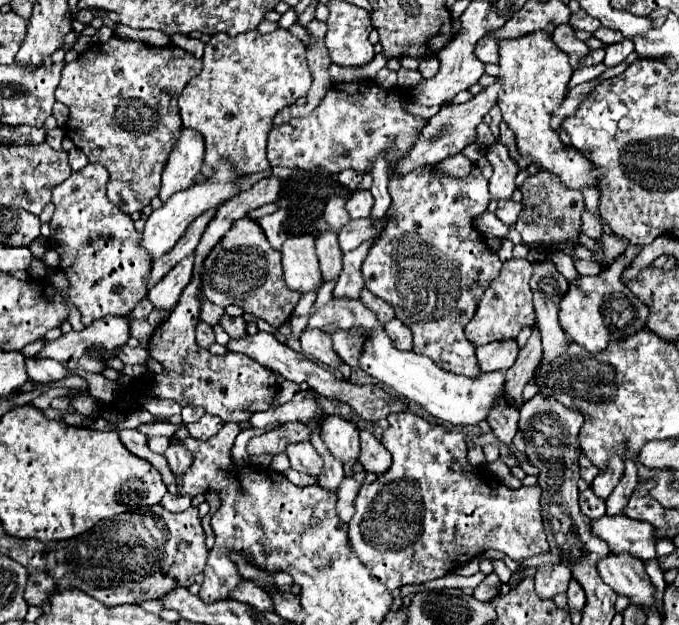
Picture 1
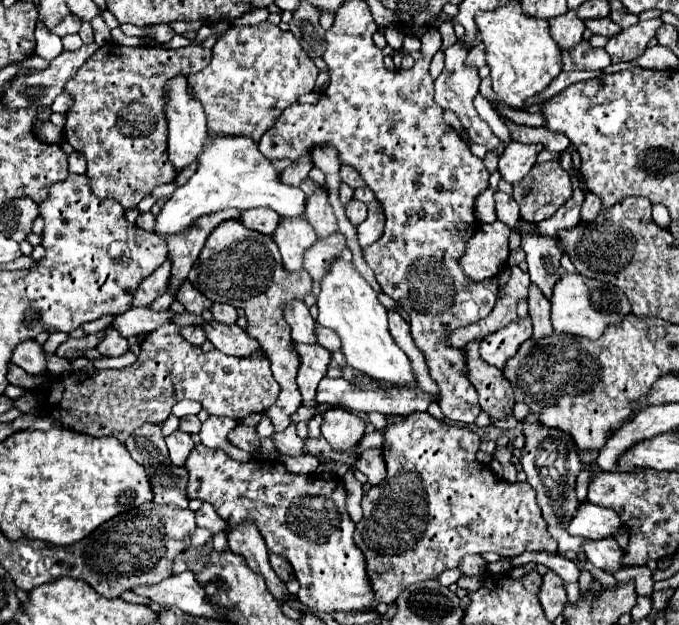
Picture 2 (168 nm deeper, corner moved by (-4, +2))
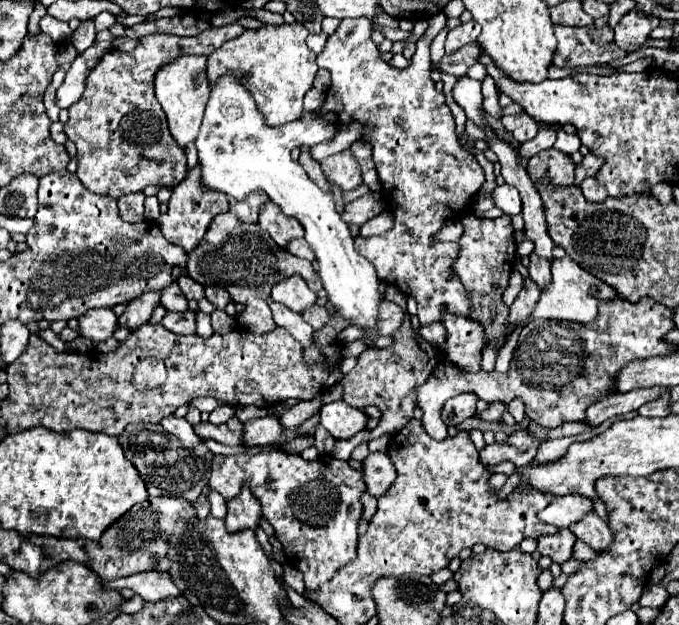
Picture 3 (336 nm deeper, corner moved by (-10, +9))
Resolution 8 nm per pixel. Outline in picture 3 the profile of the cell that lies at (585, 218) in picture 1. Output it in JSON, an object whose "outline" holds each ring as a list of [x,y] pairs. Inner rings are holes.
{"outline":[[[595,177],[583,179],[583,183],[579,187],[581,187],[587,201],[603,201],[607,197],[607,189]]]}

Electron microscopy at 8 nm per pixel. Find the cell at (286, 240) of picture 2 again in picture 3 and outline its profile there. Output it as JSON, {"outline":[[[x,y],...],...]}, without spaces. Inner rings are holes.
{"outline":[[[267,201],[259,211],[259,227],[263,227],[263,231],[267,231],[279,247],[285,247],[291,239],[303,237],[303,227],[299,227],[299,221],[283,215],[271,201]]]}

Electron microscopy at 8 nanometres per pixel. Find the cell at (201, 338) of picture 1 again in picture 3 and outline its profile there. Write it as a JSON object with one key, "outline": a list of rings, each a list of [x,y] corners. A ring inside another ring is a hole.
{"outline":[[[167,311],[161,319],[161,325],[177,335],[191,335],[195,333],[195,311],[183,311],[183,313],[171,313]]]}

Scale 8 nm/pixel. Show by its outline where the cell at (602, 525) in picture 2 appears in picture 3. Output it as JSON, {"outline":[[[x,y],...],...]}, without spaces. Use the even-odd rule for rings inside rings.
{"outline":[[[563,495],[563,497],[553,499],[537,515],[543,523],[555,525],[555,527],[569,527],[571,523],[587,515],[587,511],[593,511],[591,499],[583,499],[581,495]]]}

